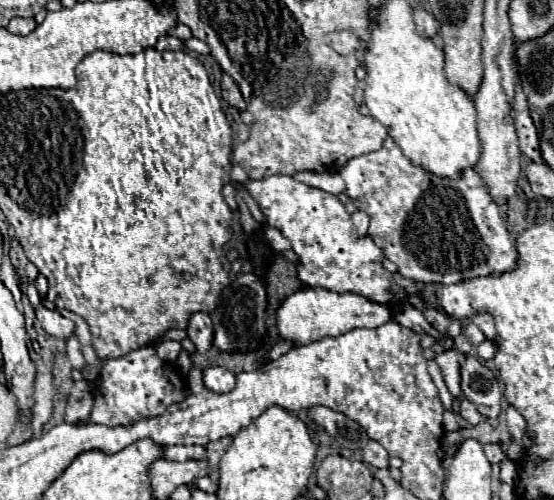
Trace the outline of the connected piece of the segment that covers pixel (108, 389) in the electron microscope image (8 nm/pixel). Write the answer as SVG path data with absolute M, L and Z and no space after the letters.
M146 345L142 349L130 351L124 357L108 359L102 363L98 385L94 387L94 405L92 413L86 421L80 421L78 425L108 425L108 427L128 427L144 419L158 417L166 413L166 409L174 403L182 403L188 397L188 379L186 375L172 363L166 363L158 357L156 349L152 345Z

